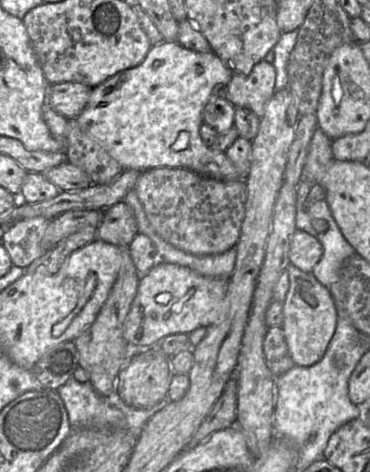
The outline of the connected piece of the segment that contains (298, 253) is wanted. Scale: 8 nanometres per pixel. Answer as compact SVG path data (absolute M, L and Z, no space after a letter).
M295 230L290 246L290 264L304 272L311 272L323 254L321 243L312 235Z

